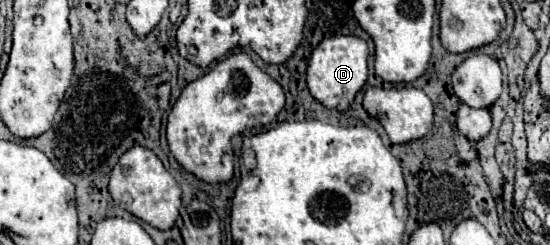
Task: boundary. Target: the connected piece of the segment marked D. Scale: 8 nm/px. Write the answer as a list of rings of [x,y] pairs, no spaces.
[[[332,36],[322,40],[308,62],[308,90],[326,108],[352,104],[368,80],[368,44],[358,36]]]

